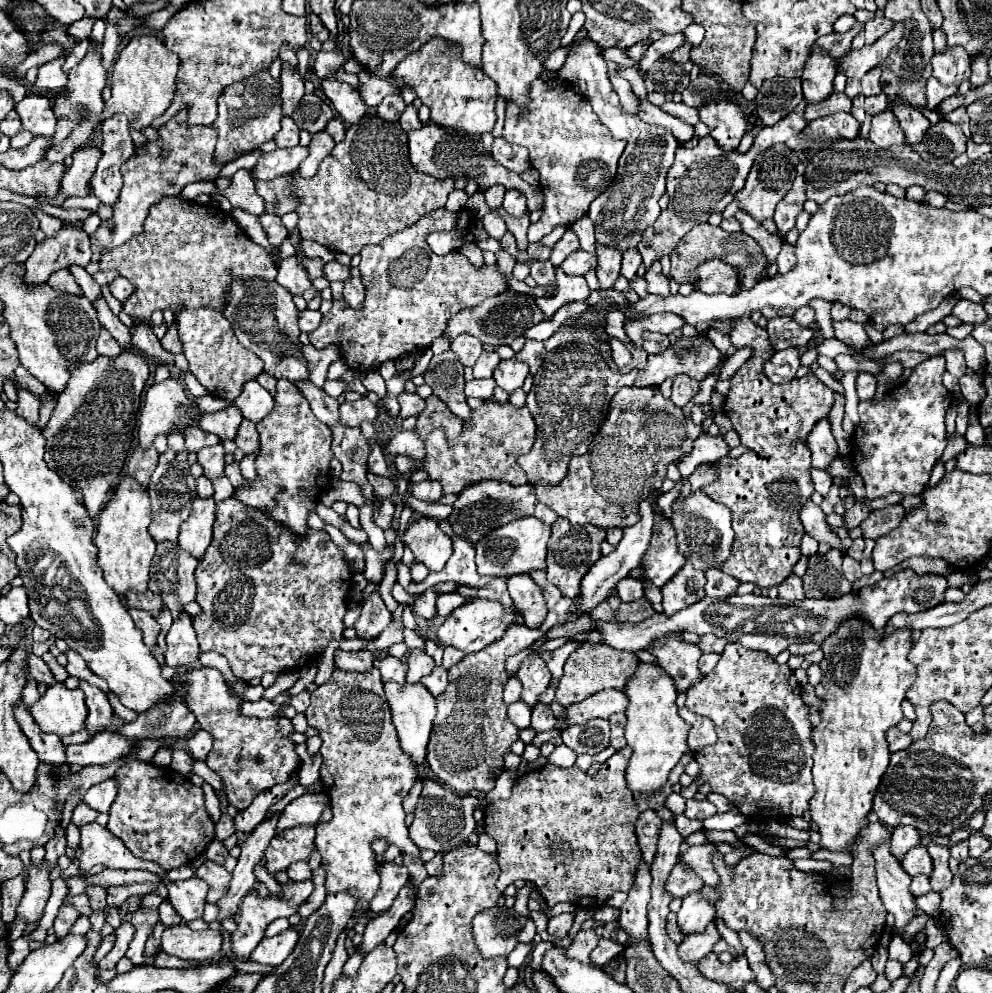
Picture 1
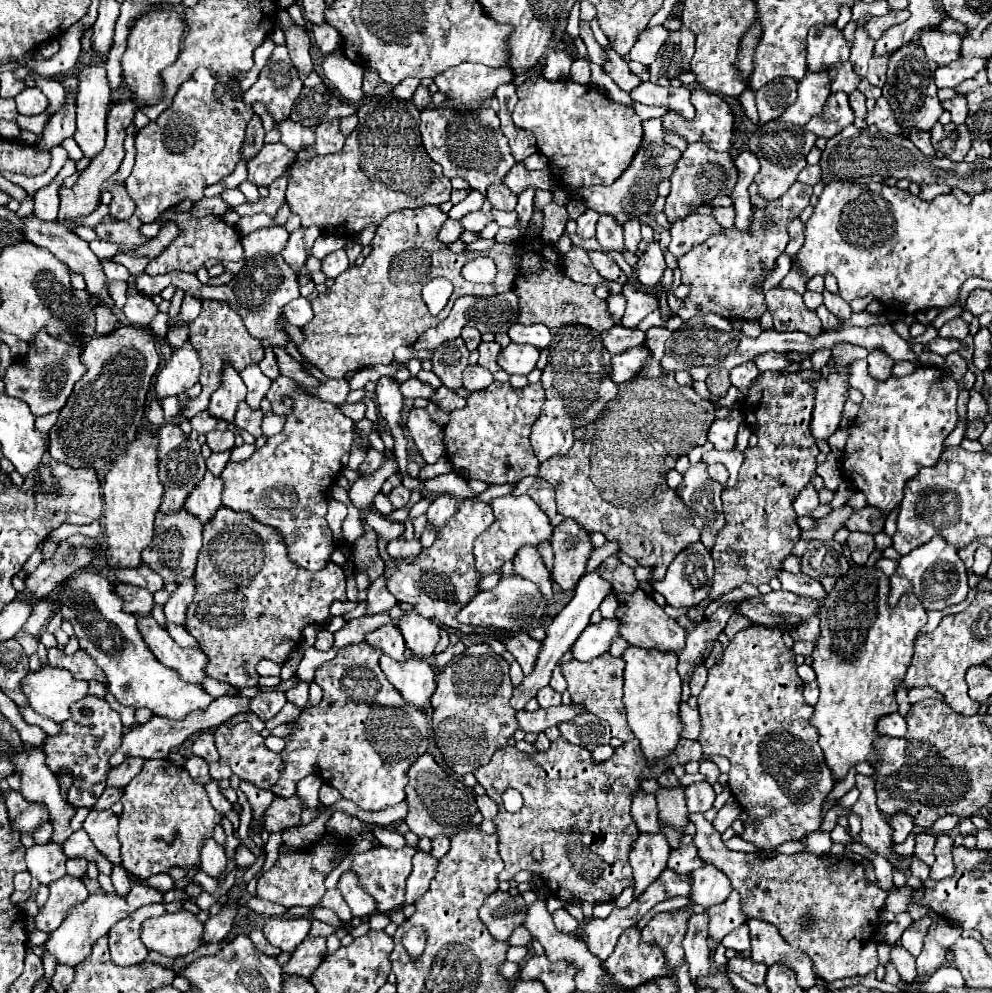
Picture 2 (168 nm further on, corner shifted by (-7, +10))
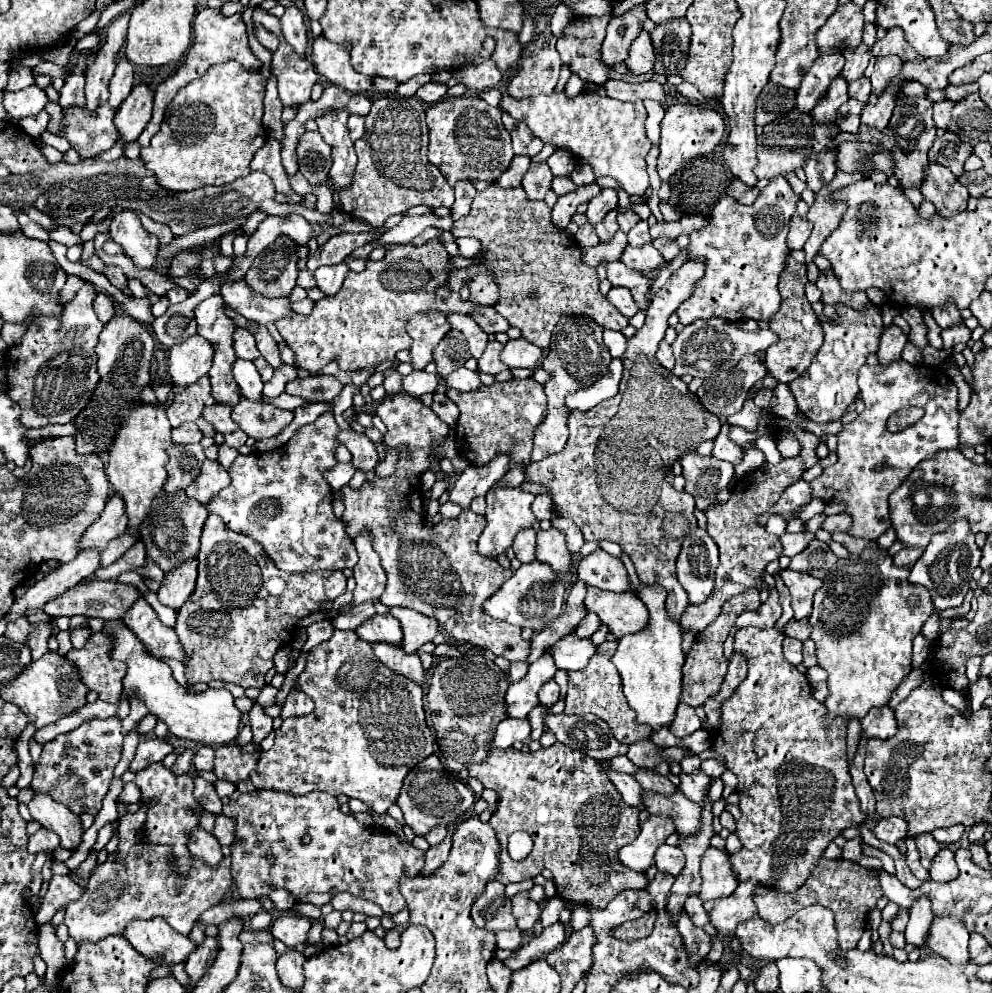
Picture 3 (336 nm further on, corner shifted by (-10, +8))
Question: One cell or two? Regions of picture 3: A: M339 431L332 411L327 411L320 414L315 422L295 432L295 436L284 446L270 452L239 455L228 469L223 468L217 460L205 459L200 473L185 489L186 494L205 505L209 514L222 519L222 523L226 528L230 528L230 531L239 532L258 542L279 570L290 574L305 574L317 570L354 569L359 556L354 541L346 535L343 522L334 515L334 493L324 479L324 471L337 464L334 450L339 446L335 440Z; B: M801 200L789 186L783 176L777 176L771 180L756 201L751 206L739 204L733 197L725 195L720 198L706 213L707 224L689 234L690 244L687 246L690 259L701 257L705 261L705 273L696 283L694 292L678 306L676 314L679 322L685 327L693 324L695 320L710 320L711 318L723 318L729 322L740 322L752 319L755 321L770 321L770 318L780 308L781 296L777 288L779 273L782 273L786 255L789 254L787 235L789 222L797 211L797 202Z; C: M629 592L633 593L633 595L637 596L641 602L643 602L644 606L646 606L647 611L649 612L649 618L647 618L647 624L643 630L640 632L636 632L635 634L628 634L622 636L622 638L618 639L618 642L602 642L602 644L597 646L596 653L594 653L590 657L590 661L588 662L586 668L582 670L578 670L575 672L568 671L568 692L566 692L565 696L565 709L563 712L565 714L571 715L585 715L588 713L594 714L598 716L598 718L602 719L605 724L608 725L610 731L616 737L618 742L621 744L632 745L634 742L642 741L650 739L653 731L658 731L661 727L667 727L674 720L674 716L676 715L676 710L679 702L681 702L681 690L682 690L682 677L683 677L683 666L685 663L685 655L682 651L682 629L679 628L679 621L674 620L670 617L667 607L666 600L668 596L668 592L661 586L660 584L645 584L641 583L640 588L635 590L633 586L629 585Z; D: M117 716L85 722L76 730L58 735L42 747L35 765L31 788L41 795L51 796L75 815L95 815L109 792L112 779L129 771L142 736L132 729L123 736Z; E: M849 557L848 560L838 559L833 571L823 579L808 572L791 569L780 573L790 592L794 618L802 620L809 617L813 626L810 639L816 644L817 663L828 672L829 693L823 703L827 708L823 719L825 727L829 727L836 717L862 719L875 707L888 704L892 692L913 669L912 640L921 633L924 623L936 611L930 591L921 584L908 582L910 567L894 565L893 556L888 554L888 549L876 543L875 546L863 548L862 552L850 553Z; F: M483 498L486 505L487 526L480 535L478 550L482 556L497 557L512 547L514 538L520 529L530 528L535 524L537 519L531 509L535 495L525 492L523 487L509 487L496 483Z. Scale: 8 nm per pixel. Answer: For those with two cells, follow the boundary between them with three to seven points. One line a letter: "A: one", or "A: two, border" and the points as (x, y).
A: two, border (227, 469), (226, 471), (230, 479), (229, 483), (204, 504)
B: one
C: two, border (617, 642), (610, 658), (621, 678), (622, 693), (635, 719), (647, 724), (652, 731)
D: two, border (123, 736), (121, 756), (113, 769), (113, 778)
E: two, border (823, 579), (821, 585), (813, 594), (809, 617)
F: one

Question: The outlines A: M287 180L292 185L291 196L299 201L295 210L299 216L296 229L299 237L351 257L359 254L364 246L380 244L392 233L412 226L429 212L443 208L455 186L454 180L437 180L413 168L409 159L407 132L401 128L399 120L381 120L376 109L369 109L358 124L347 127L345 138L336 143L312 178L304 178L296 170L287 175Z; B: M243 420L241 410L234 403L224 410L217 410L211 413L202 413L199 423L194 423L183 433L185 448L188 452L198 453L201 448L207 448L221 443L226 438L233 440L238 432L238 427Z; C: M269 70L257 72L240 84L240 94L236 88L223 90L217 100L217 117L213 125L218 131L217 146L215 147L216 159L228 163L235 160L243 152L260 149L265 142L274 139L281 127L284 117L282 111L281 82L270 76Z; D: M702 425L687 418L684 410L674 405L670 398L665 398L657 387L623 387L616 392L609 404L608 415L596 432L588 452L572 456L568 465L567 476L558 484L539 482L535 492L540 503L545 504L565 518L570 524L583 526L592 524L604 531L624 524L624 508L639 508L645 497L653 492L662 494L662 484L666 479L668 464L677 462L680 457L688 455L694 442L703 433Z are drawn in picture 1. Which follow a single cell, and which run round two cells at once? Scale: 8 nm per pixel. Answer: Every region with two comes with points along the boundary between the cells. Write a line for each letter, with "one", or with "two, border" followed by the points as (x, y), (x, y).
A: one
B: two, border (197, 423), (201, 429), (213, 433), (221, 441)
C: one
D: one

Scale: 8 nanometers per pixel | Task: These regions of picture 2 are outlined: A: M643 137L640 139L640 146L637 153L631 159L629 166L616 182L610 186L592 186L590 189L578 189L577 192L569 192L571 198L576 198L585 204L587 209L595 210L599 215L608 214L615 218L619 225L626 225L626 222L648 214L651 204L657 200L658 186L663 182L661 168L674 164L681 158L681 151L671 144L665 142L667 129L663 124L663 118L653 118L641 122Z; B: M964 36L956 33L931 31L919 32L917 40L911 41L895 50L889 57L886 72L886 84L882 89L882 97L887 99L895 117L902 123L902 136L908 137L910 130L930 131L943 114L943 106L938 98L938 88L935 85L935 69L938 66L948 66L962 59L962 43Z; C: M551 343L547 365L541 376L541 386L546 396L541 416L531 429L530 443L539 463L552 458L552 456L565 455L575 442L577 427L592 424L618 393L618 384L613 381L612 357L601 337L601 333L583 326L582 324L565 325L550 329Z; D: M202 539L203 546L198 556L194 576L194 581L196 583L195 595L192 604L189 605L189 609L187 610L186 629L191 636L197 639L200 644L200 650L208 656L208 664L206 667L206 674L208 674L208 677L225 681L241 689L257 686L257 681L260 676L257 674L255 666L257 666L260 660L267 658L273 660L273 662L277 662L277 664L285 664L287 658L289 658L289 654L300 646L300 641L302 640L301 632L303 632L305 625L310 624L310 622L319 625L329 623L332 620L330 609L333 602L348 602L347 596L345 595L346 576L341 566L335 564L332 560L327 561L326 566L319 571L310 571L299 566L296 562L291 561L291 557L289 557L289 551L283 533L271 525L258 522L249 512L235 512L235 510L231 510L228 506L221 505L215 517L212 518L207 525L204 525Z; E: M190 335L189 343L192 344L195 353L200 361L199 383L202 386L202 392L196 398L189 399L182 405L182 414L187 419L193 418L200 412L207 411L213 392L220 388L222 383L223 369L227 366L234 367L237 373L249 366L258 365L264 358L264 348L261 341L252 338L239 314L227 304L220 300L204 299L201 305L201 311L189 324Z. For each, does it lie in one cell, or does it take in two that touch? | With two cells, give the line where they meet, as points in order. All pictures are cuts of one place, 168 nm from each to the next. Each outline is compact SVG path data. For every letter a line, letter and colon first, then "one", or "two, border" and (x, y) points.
A: one
B: two, border (917, 39), (926, 56), (938, 65)
C: one
D: one
E: one

